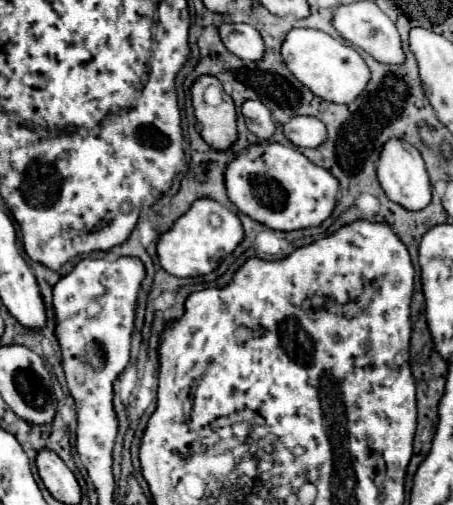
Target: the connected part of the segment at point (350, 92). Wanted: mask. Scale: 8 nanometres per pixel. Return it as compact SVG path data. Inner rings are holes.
M292 28L282 42L282 58L288 70L316 96L336 102L348 104L352 102L368 84L370 70L362 56L348 44L310 28Z

